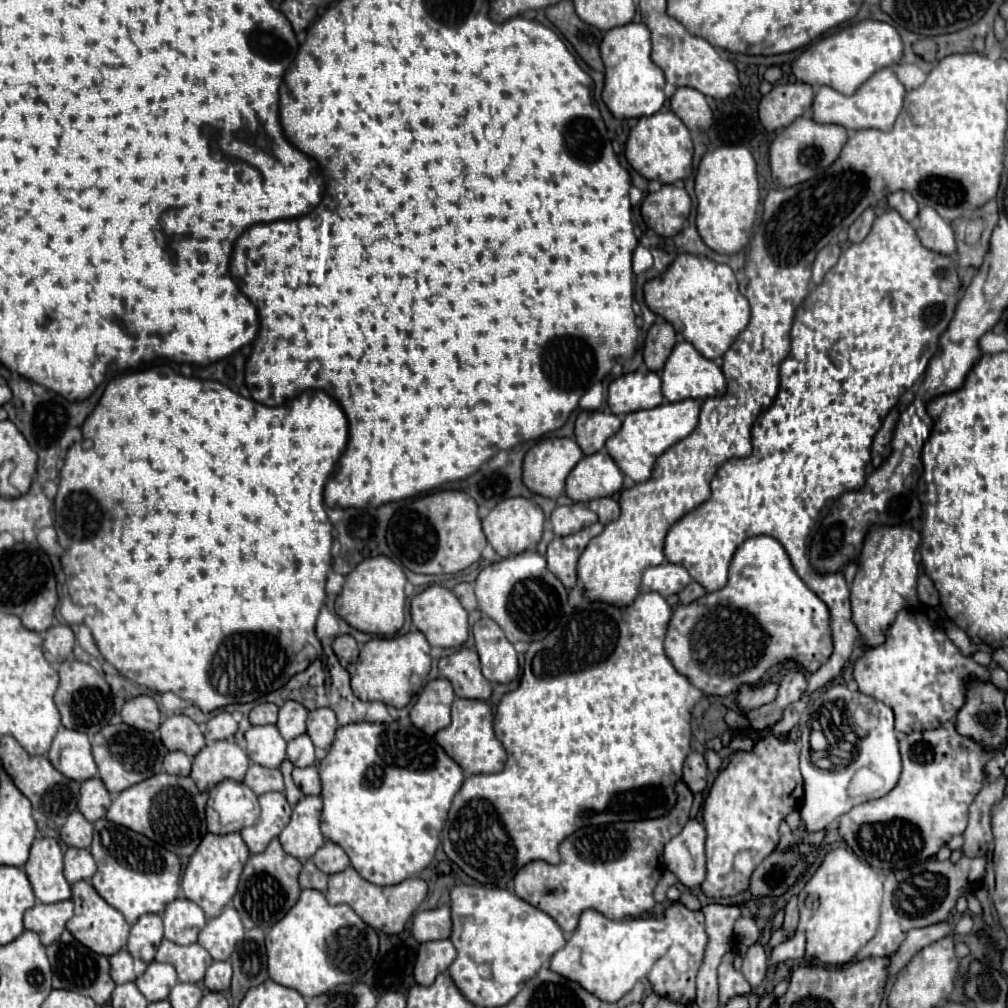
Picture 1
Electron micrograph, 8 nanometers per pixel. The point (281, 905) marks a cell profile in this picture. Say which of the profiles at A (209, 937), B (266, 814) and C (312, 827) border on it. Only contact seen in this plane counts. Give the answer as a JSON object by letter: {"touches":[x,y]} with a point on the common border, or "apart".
{"A":{"touches":[239,915]},"B":{"touches":[266,846]},"C":{"touches":[286,851]}}

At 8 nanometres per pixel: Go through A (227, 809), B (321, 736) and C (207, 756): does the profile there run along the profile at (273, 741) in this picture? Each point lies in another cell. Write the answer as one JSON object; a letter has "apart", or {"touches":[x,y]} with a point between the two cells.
{"A":"apart","B":"apart","C":{"touches":[248,755]}}

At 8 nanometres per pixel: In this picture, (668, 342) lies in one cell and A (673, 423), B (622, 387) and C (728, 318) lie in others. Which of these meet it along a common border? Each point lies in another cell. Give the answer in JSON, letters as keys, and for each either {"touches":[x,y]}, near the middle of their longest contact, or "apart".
{"A":"apart","B":{"touches":[651,371]},"C":{"touches":[672,326]}}

